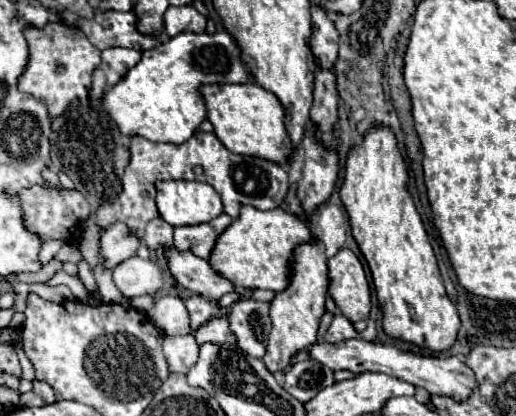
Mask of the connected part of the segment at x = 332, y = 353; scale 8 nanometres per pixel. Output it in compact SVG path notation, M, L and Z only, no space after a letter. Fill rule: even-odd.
M362 338L342 340L336 344L314 344L310 348L310 354L314 360L318 360L320 364L324 364L332 370L350 370L354 374L384 372L384 374L396 376L400 380L406 380L414 386L422 386L430 394L444 394L444 396L452 396L454 400L466 400L470 396L472 388L476 388L474 372L458 356L424 356L418 352L400 350L392 344L382 344L378 340L368 342Z

